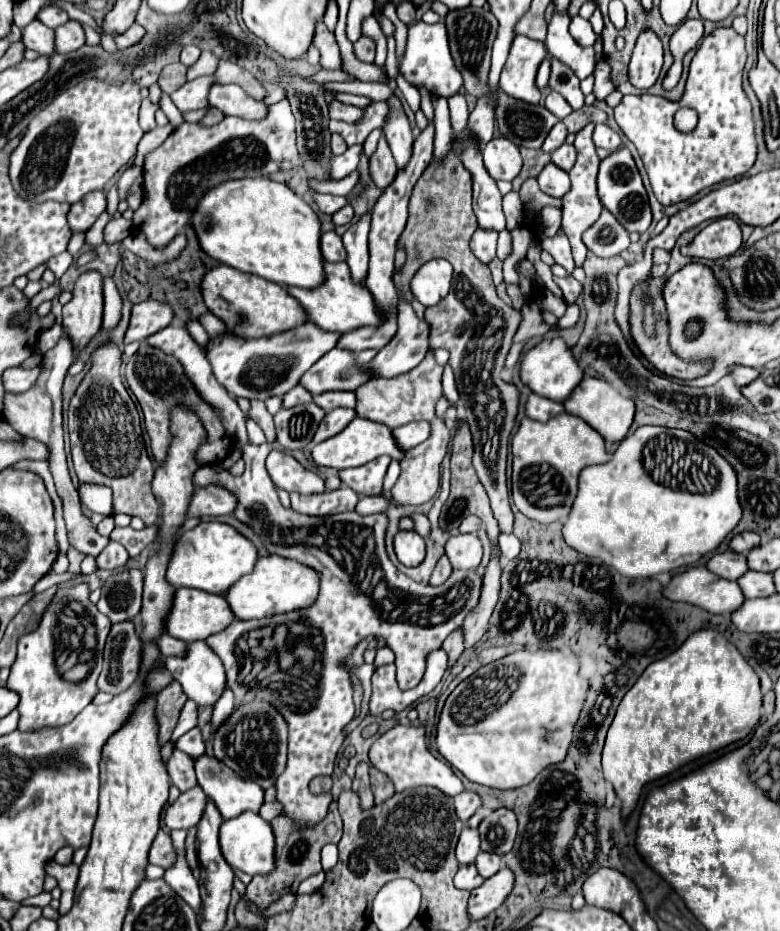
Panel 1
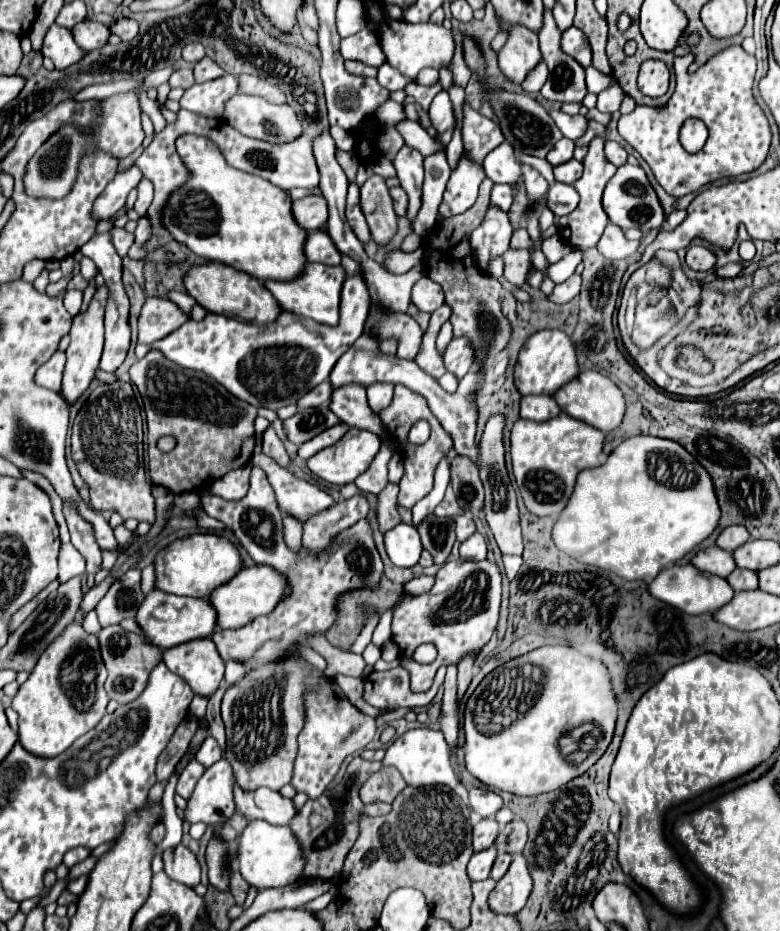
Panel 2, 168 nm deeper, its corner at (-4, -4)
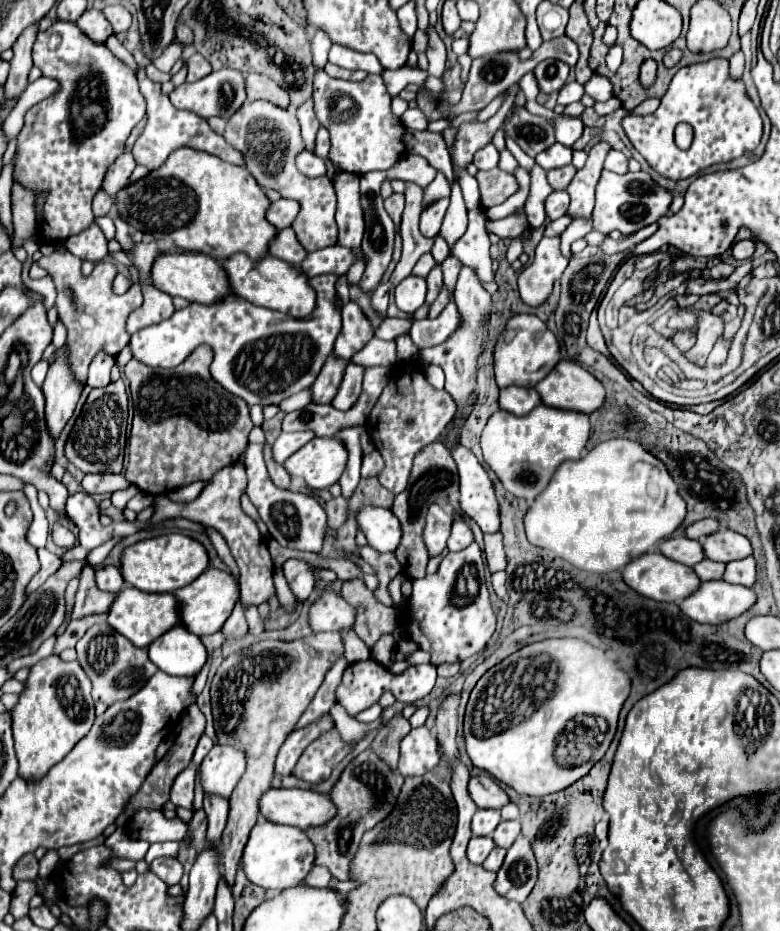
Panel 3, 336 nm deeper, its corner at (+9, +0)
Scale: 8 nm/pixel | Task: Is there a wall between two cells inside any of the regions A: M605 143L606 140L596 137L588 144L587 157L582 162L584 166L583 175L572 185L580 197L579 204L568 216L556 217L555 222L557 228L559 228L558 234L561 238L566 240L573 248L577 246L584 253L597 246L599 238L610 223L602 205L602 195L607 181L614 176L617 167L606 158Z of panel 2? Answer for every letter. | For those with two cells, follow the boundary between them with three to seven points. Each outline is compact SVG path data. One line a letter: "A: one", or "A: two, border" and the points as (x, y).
A: one

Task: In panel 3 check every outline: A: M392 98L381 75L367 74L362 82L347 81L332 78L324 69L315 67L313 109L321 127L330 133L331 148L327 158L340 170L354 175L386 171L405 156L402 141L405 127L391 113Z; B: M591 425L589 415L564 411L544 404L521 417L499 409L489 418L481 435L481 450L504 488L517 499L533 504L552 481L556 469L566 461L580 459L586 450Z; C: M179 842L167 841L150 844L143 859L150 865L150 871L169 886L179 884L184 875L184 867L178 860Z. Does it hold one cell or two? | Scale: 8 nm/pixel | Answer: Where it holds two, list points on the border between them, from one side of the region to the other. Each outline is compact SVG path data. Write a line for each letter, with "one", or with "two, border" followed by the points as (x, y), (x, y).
A: one
B: one
C: two, border (176, 857), (164, 854), (156, 857), (150, 864)

